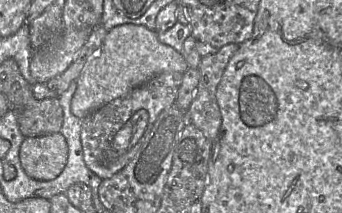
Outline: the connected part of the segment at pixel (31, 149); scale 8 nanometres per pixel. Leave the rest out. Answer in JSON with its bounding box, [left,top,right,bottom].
[19,132,69,181]

